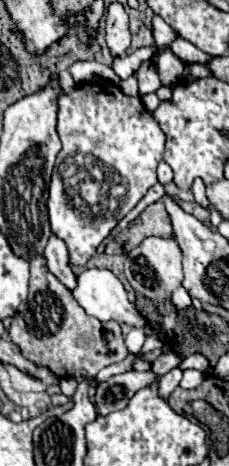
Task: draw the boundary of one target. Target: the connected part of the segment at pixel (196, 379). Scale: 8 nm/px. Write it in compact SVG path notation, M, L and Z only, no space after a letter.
M184 373L180 387L184 389L196 389L204 381L204 373Z

